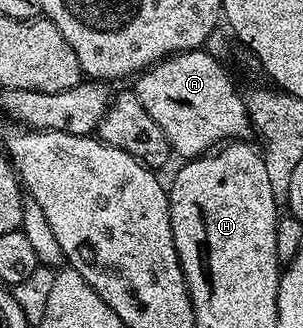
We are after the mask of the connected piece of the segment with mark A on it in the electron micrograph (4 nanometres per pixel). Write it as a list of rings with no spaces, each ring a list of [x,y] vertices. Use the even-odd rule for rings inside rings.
[[[209,50],[181,51],[178,55],[169,55],[152,67],[147,67],[133,80],[132,93],[148,109],[152,121],[160,125],[164,137],[170,143],[170,150],[179,160],[197,159],[225,144],[227,141],[246,141],[251,138],[252,128],[243,92],[234,88],[228,72],[222,68],[223,60],[211,55]]]

